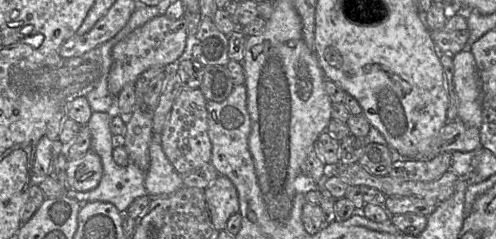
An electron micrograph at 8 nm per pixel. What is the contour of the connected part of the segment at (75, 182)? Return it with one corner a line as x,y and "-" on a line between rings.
93,150
84,156
67,163
66,177
68,188
86,192
95,189
102,178
103,165
100,156

